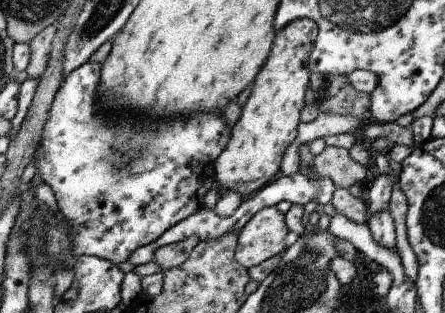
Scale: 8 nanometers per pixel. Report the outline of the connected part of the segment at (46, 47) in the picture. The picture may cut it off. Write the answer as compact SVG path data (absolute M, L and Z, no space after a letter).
M57 23L47 26L42 32L39 32L30 42L31 50L30 60L26 67L26 74L29 78L38 78L44 74L48 60L52 52L52 41L57 31Z

